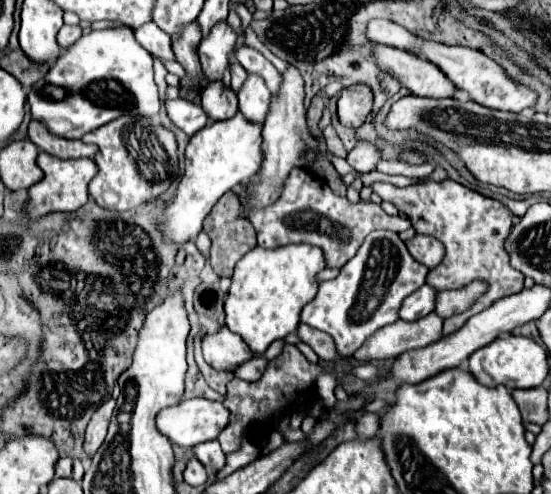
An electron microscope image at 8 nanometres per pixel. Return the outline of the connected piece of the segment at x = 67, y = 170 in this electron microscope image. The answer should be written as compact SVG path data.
M39 152L37 164L43 168L45 178L29 188L29 202L25 208L31 214L31 218L39 218L49 212L75 212L77 208L81 208L87 202L87 198L89 198L87 184L97 174L97 166L91 158L59 160L55 156L49 156L47 152Z

